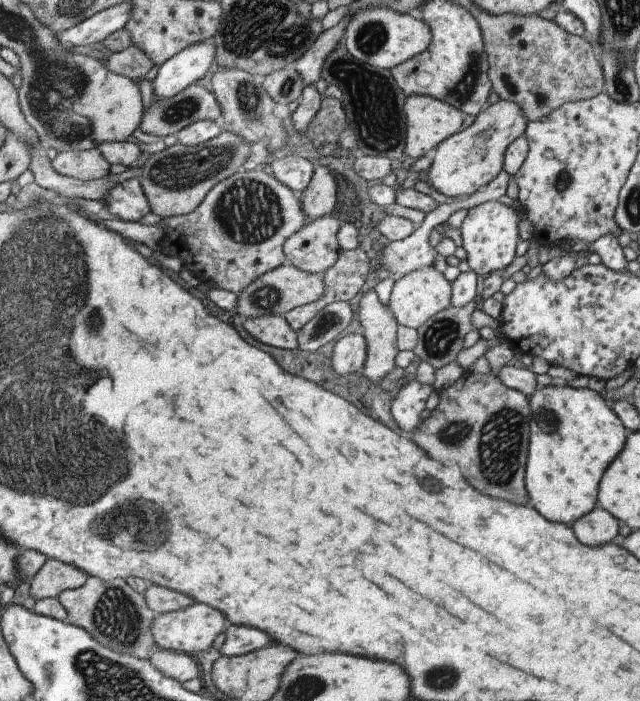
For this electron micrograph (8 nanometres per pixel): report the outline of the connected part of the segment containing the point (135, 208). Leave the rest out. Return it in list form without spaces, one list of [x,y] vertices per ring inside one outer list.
[[[137,177],[125,180],[124,182],[118,183],[107,195],[105,199],[106,208],[108,211],[117,216],[121,221],[124,222],[135,222],[137,223],[140,218],[143,218],[146,214],[150,213],[150,205],[148,200],[142,192],[140,182]]]

